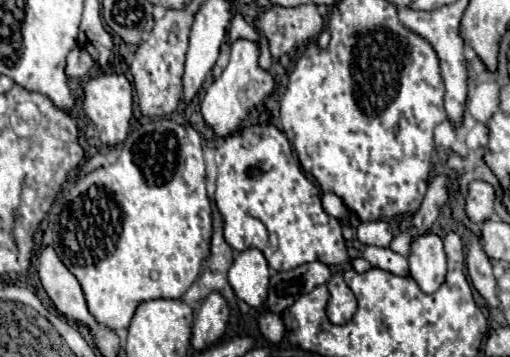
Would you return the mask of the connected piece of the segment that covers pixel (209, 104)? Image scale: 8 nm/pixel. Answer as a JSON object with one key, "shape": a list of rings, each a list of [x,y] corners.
{"shape":[[[239,38],[239,40],[231,42],[229,66],[209,86],[209,90],[203,98],[203,104],[201,104],[203,118],[209,126],[213,126],[217,136],[225,136],[225,134],[231,134],[233,130],[237,130],[241,120],[247,116],[247,112],[271,94],[275,80],[267,70],[263,70],[259,66],[259,54],[261,54],[261,48],[259,48],[259,42],[255,42],[255,40]]]}

